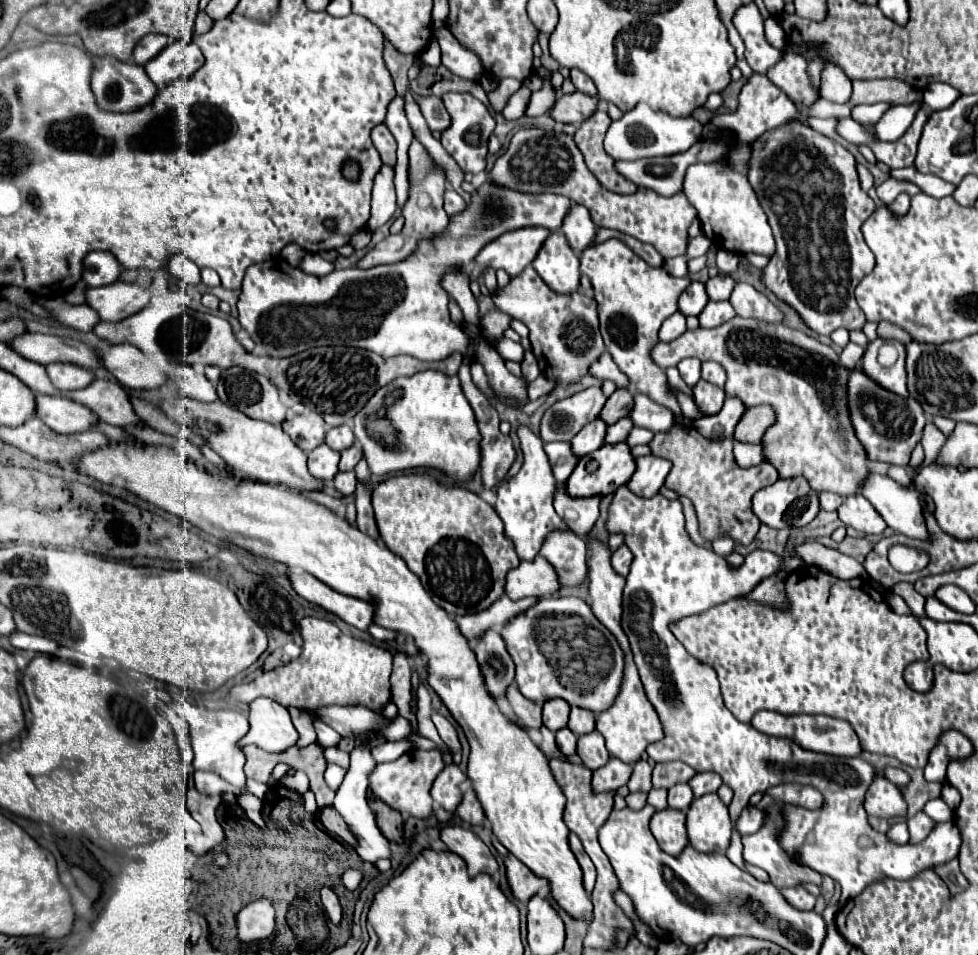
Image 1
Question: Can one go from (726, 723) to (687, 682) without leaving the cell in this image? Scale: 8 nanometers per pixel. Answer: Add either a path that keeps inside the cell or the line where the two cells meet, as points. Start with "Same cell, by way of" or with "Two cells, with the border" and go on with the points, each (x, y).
Same cell, by way of (688, 691)

